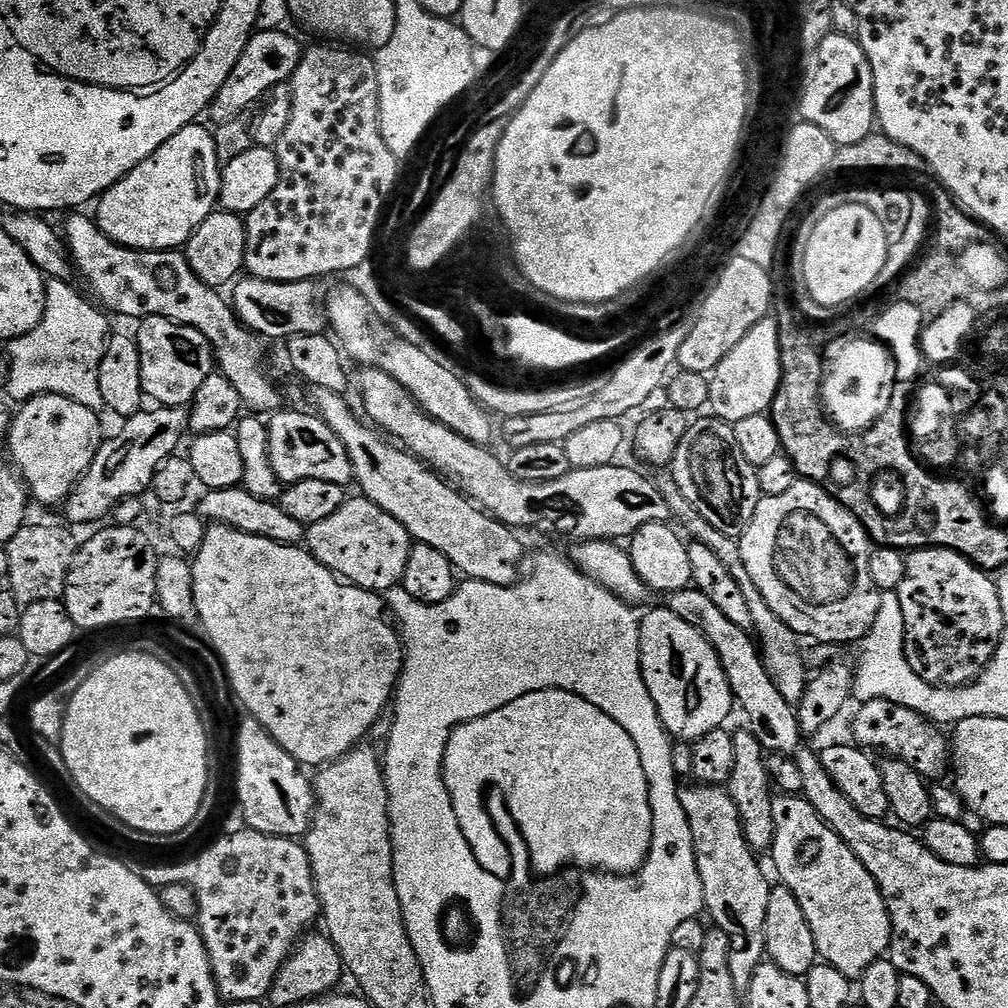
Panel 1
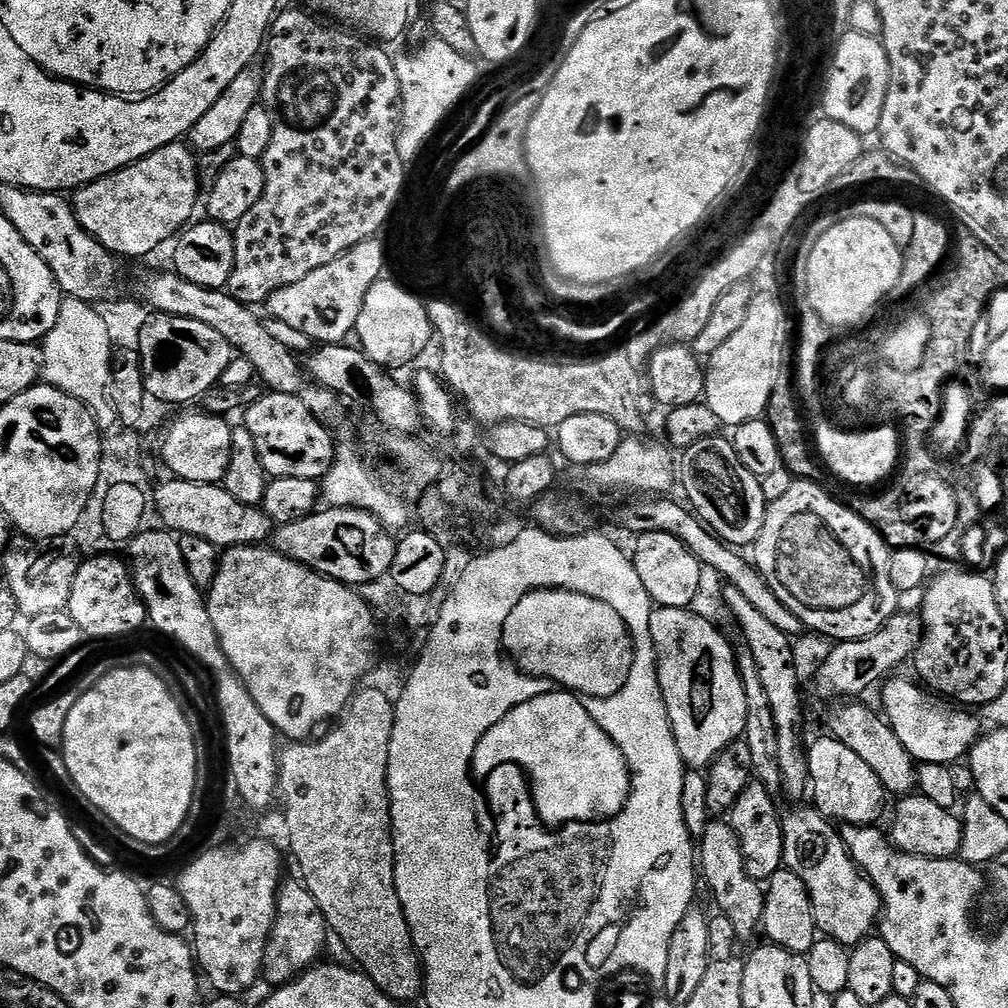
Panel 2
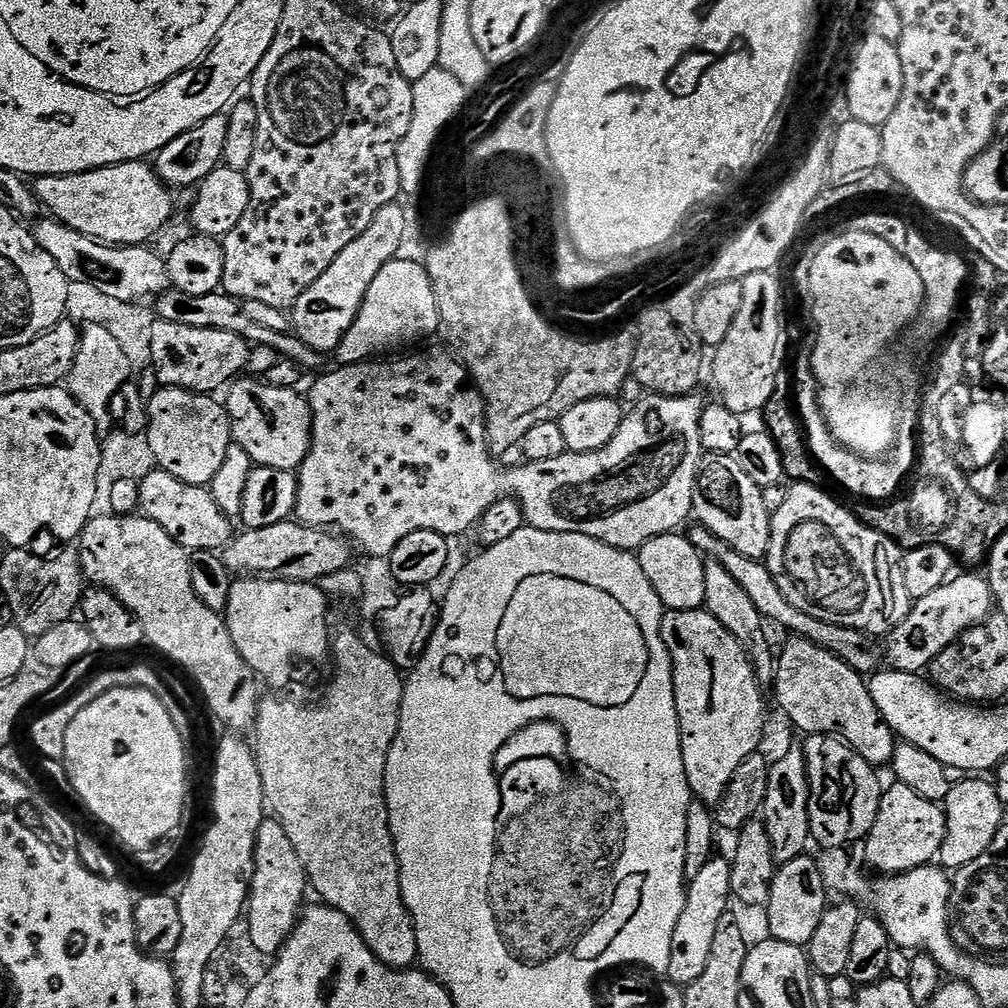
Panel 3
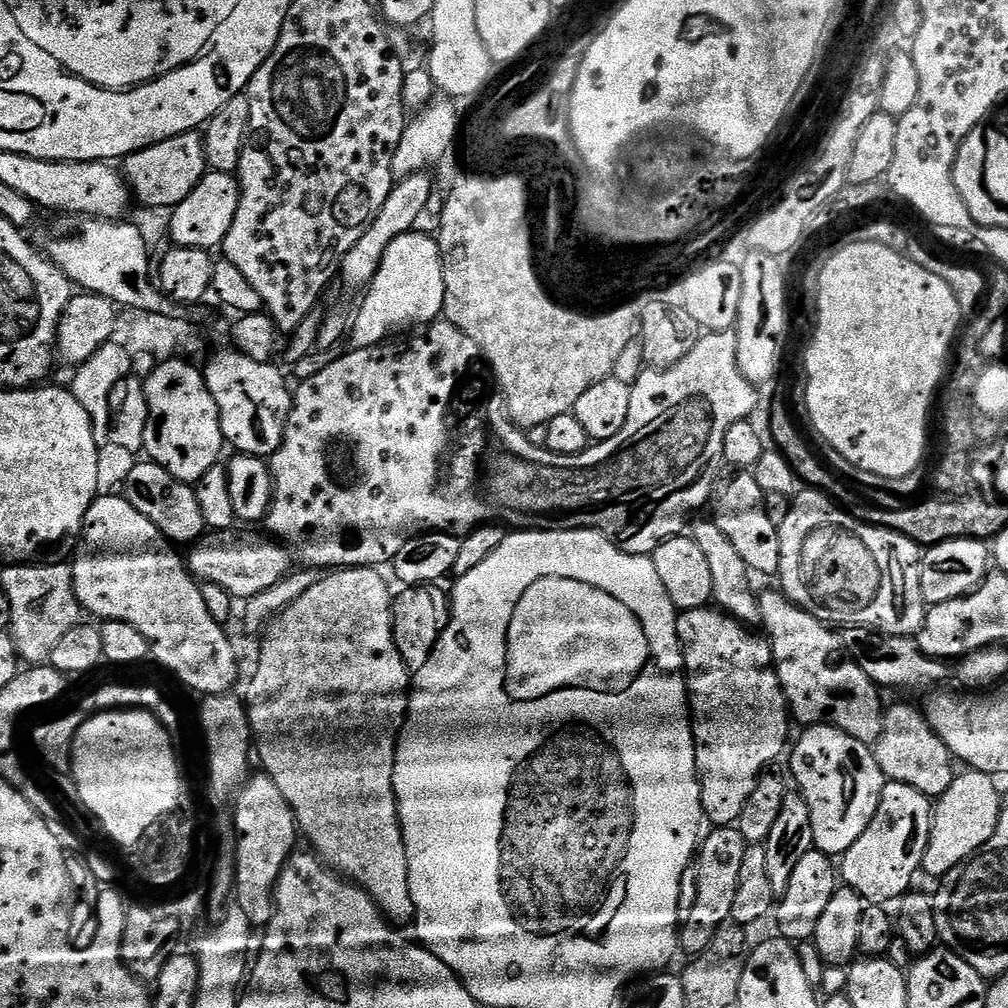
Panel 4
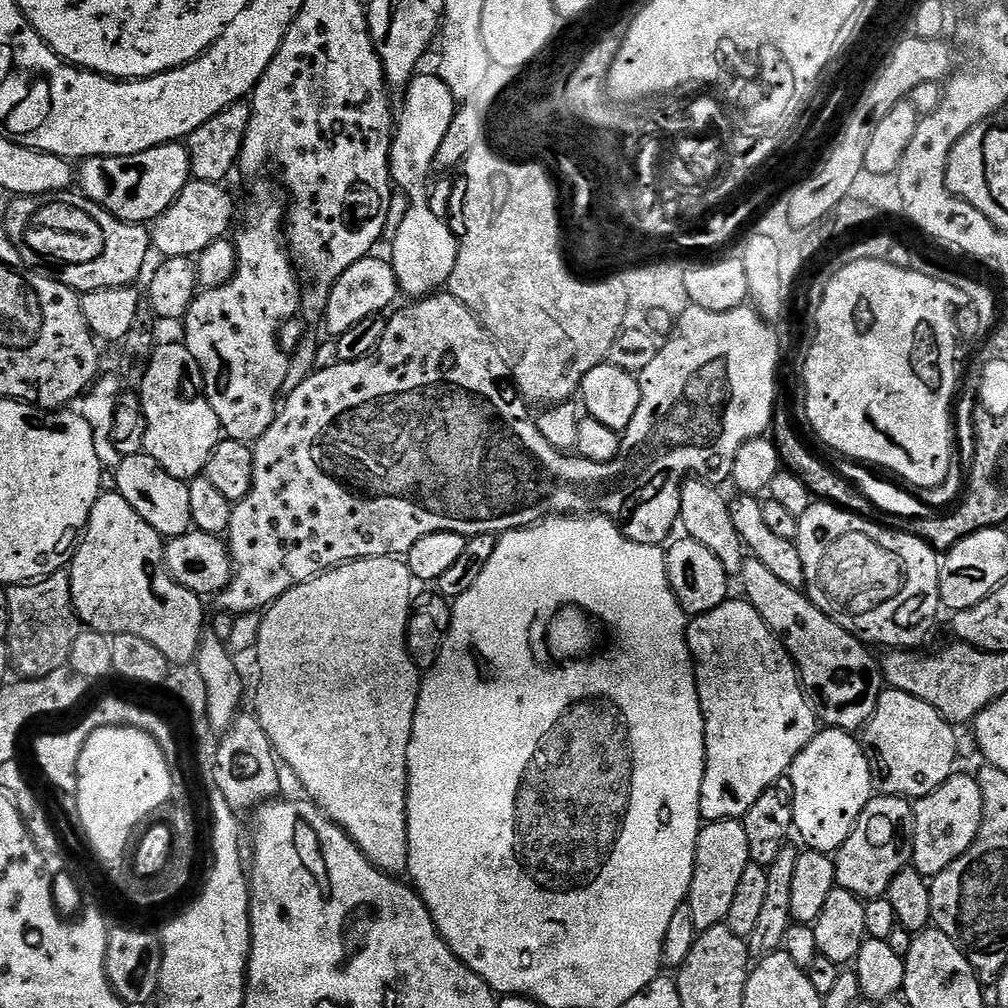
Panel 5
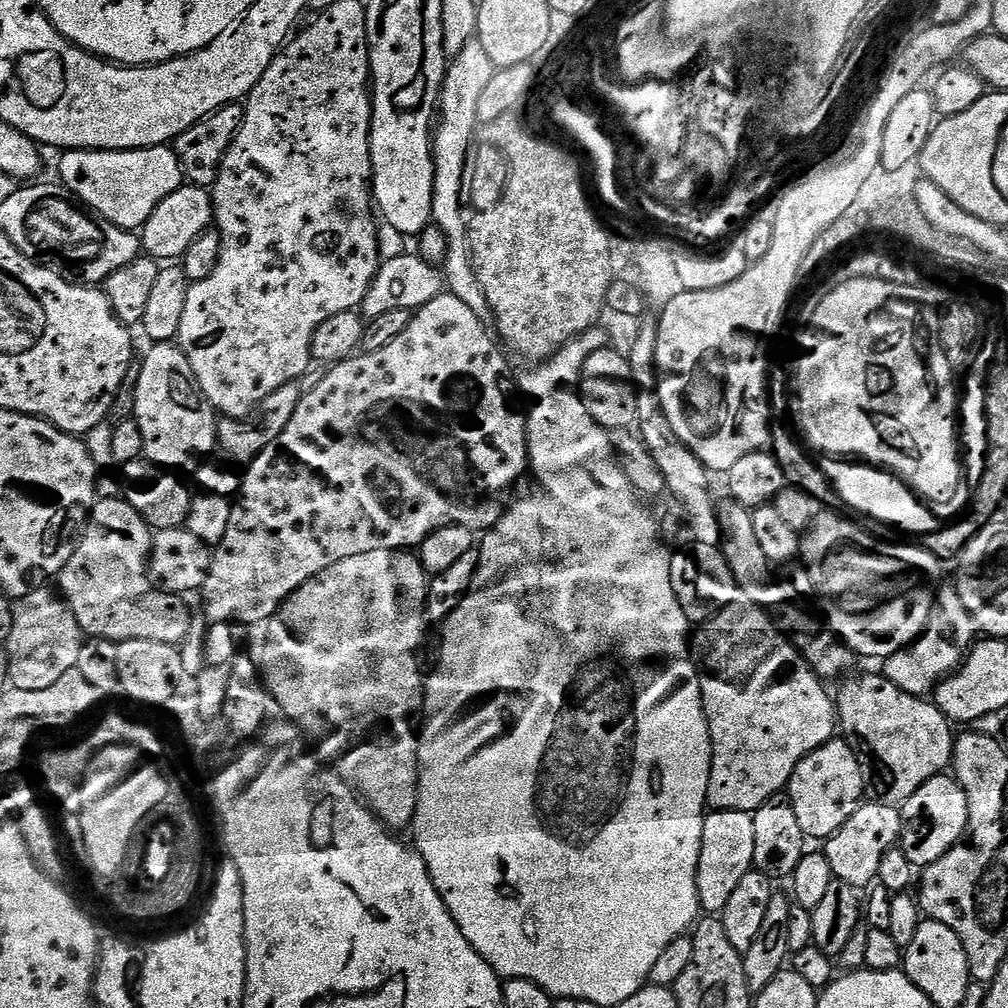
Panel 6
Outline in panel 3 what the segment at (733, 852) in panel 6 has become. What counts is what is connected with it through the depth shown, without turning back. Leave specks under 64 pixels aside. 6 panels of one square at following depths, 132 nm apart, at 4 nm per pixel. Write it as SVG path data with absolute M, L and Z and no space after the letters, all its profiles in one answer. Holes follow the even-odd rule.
M716 854L693 880L687 881L682 914L674 926L674 942L670 942L670 966L666 976L671 983L681 986L693 984L706 971L718 921L730 910L731 904L728 903L734 900L730 886L731 869L731 859L724 857L723 860Z

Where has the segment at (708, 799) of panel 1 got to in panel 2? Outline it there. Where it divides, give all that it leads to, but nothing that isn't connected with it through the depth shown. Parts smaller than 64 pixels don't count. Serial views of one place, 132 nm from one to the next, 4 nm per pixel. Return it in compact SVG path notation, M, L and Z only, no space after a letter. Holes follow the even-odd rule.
M709 822L706 826L704 836L698 840L698 868L702 873L703 883L705 880L712 887L712 896L720 907L717 909L726 918L730 918L741 941L748 942L758 932L764 918L765 889L761 881L746 874L746 862L742 858L742 850L732 832L731 823Z

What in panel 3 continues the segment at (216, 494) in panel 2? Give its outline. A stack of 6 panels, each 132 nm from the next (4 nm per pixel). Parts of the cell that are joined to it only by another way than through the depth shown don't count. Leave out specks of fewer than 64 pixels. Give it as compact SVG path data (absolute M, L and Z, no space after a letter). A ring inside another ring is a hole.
M155 470L140 483L140 508L148 519L158 522L178 546L189 553L219 553L227 548L234 535L233 521L222 510L218 510L218 502L214 502L211 491L199 484L187 484L174 474Z

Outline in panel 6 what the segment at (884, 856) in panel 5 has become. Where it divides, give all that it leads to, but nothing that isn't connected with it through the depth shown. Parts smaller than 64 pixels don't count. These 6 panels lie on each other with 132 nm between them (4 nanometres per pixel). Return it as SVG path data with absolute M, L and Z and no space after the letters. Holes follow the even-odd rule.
M875 802L861 803L859 810L823 845L822 851L830 862L833 877L858 890L867 889L878 877L882 858L886 858L891 848L899 845L901 830L899 807Z

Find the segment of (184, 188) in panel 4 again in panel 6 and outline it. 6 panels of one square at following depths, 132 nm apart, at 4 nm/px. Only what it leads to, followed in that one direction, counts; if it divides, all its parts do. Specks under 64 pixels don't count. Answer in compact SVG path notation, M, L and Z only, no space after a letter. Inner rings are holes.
M175 147L131 148L130 150L102 150L101 148L73 148L65 151L60 160L59 183L71 195L98 214L102 214L119 228L139 230L154 214L158 202L185 183L184 171L176 157Z

